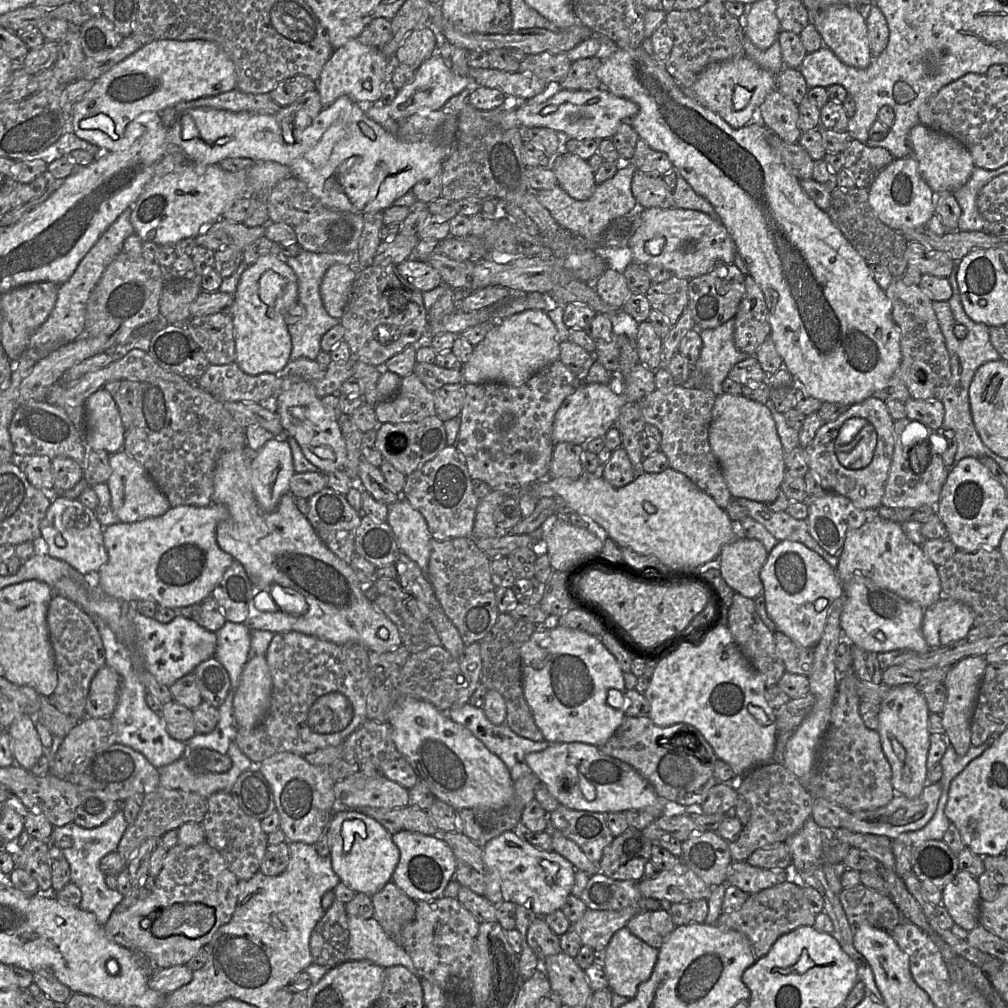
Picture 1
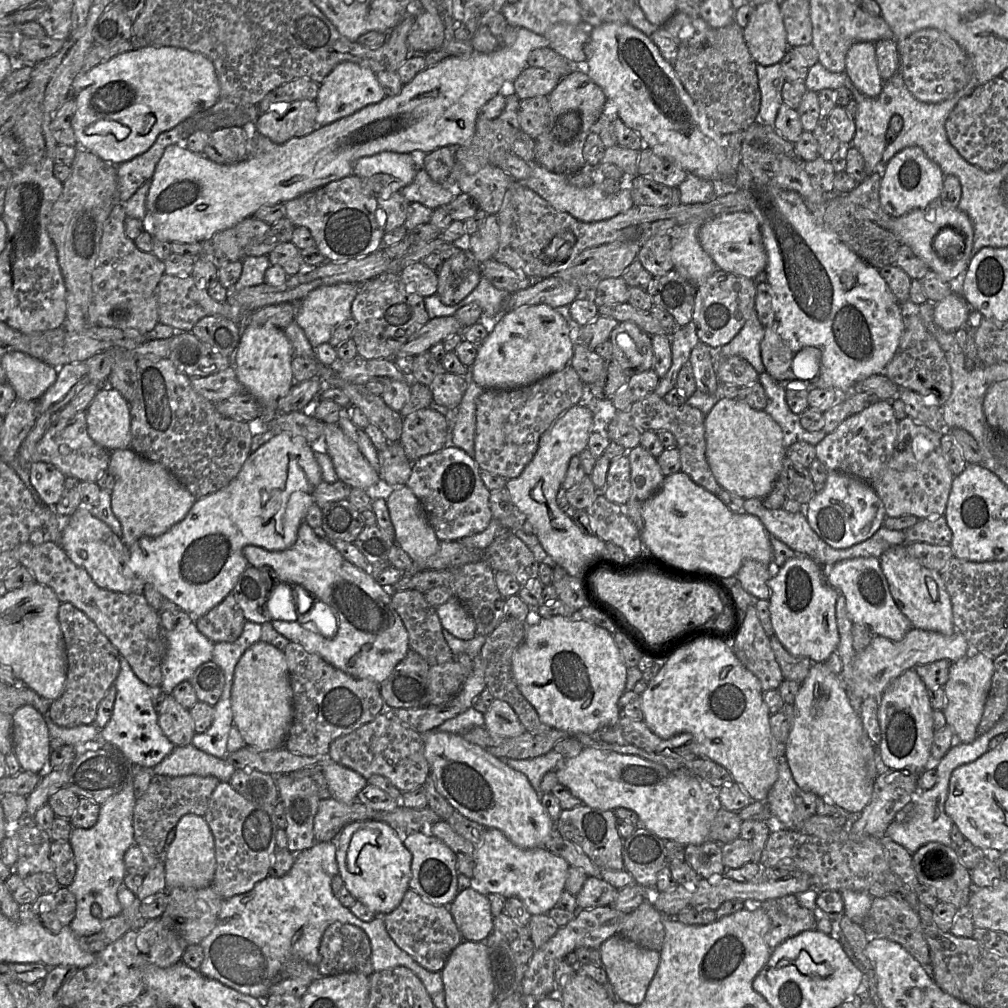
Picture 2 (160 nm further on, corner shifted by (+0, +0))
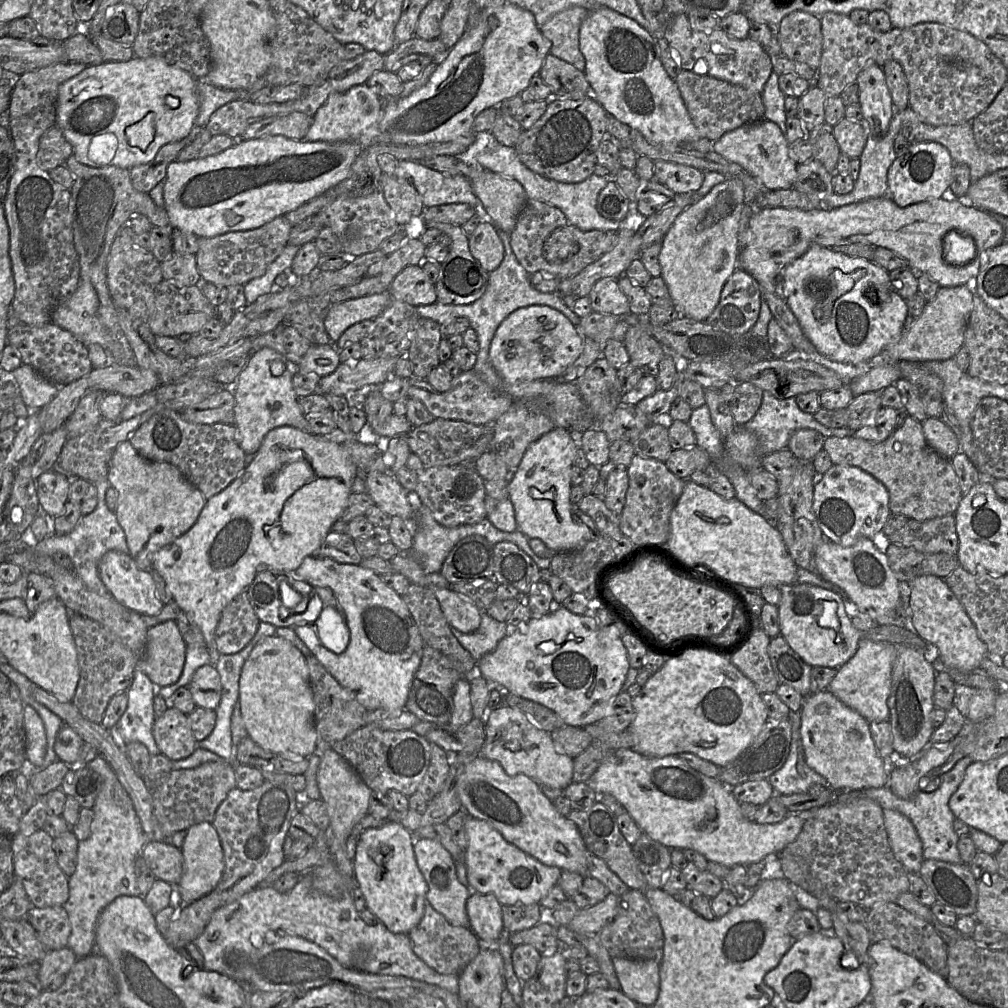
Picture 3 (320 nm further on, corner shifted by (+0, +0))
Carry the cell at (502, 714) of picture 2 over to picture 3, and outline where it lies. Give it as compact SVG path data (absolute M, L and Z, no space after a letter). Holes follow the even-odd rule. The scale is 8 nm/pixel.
M504 705L489 711L484 718L485 742L481 755L498 762L508 775L523 774L538 785L565 789L572 782L573 758L555 750L550 733L539 728L522 711Z

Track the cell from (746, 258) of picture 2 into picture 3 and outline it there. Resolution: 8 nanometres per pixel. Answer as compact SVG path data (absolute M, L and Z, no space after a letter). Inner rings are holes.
M887 197L867 199L836 209L815 209L803 211L794 208L757 209L749 220L748 229L743 236L744 247L739 251L738 268L749 273L759 284L761 296L775 293L775 278L782 277L785 267L801 257L812 244L830 248L836 245L864 243L875 247L890 249L905 258L915 272L925 273L941 287L954 287L971 283L977 277L981 265L987 261L987 255L994 247L1004 241L1002 225L994 216L969 203L951 199L928 199L907 207L899 207ZM951 230L970 236L976 245L976 256L969 263L955 266L947 263L943 257L943 239Z

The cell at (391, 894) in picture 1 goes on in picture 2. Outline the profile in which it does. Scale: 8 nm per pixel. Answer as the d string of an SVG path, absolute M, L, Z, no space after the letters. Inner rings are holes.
M411 889L398 907L382 918L393 941L429 971L441 972L450 953L464 940L448 907L433 905Z

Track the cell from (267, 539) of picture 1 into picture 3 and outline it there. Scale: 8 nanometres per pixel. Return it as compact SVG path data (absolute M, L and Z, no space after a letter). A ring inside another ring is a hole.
M314 555L306 557L292 575L298 580L309 583L314 588L331 591L336 603L326 607L333 607L342 614L350 634L346 649L342 653L336 654L321 643L314 625L294 626L296 634L310 652L343 687L353 691L357 701L369 711L379 708L390 712L404 710L414 674L421 663L424 642L401 595L384 584L380 576L373 570L359 566L359 564L339 563L330 558L319 558Z

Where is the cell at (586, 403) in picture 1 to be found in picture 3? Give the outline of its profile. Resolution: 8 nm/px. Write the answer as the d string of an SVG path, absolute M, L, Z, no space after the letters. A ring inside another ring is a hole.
M555 427L527 448L508 485L509 499L514 507L518 530L528 539L540 539L556 553L579 549L590 541L588 528L576 523L571 515L573 505L570 501L571 471L578 446L578 438L571 431Z

